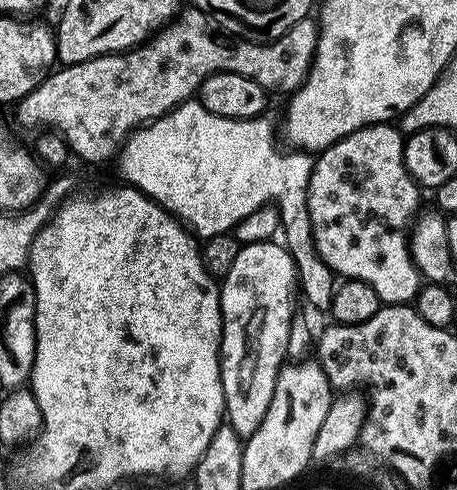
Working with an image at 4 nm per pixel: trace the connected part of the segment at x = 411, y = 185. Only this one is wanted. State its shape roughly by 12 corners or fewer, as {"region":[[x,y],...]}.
{"region":[[391,123],[318,154],[311,234],[340,278],[414,302],[421,189]]}

